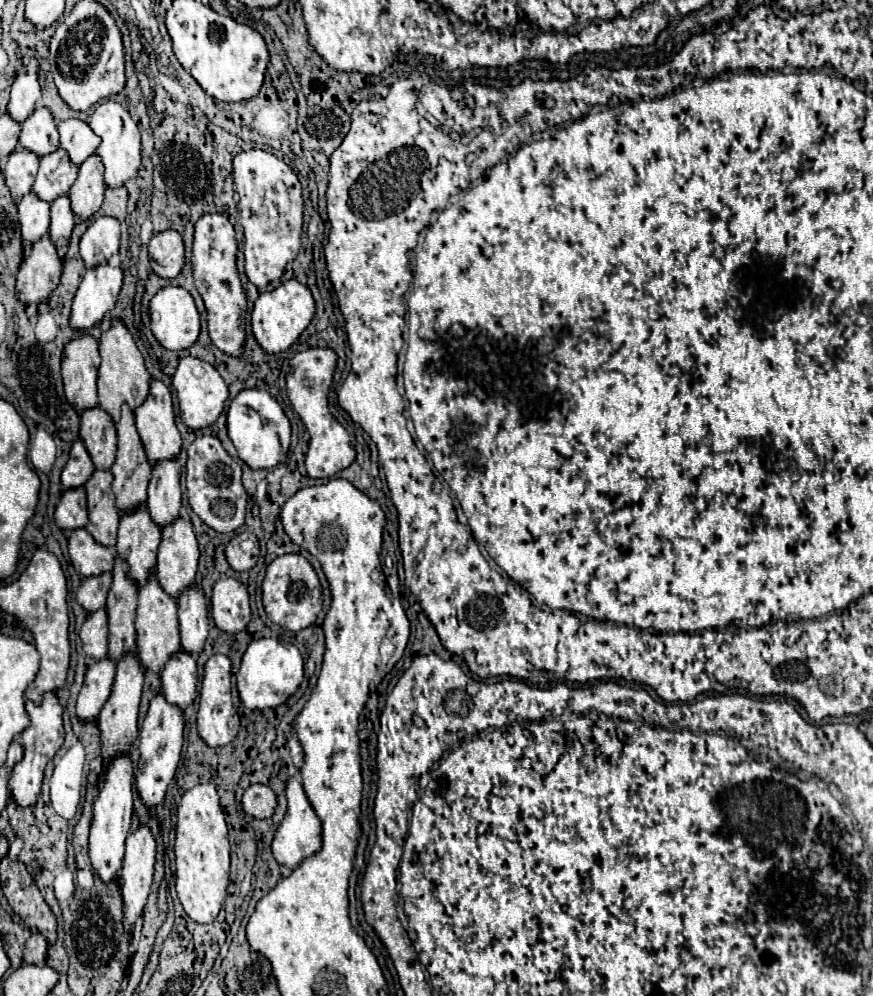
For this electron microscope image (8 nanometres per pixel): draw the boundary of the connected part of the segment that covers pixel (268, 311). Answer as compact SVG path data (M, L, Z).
M286 281L274 291L262 293L252 309L252 335L256 343L266 351L266 353L280 353L286 351L298 337L300 333L310 325L314 317L314 299L312 293L306 285L298 281Z

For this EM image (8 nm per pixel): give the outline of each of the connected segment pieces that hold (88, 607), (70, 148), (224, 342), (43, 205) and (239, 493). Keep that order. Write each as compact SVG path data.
M102 573L98 577L82 579L82 585L80 585L78 595L76 595L76 601L82 605L82 609L88 615L106 605L106 595L108 595L110 583L112 583L112 575L110 573Z
M68 119L58 125L60 133L60 147L68 153L74 165L82 165L90 155L96 153L100 139L88 129L86 121L80 119Z
M212 213L200 217L194 225L194 247L192 247L192 275L198 293L206 305L206 323L212 343L228 353L240 355L244 345L246 329L246 295L236 269L236 237L232 223L220 215Z
M34 193L24 195L18 203L18 223L22 241L28 243L26 247L30 247L48 233L50 205L46 201L40 201Z
M202 435L188 447L186 487L190 507L208 527L218 533L230 533L244 523L248 495L242 487L242 471L240 465L224 451L218 437Z

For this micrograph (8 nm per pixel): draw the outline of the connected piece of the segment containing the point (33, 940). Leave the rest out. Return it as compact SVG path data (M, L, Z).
M32 933L32 937L26 941L26 947L24 947L24 963L44 965L46 951L48 951L46 939L40 933Z

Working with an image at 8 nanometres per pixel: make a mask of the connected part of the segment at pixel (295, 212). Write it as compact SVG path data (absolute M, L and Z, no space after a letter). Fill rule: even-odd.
M262 149L242 151L234 157L234 187L240 195L238 213L244 227L244 271L250 283L266 287L278 281L288 265L294 261L300 249L300 235L304 221L302 185L294 171L276 155Z

